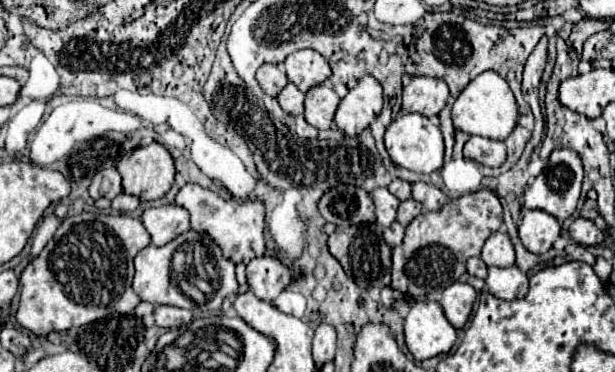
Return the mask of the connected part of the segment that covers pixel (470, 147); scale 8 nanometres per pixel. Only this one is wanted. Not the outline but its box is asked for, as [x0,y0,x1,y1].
[463,135,505,167]

